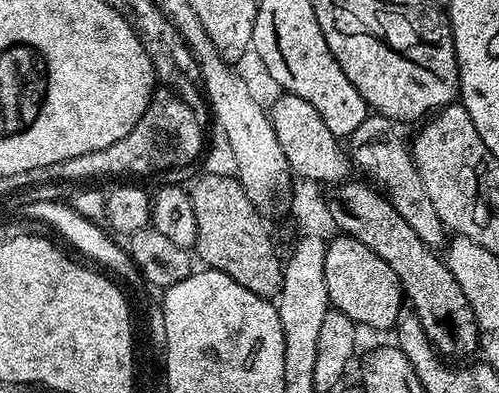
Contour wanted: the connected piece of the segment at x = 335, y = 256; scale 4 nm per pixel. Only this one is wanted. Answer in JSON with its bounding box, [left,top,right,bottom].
[325,236,405,331]

